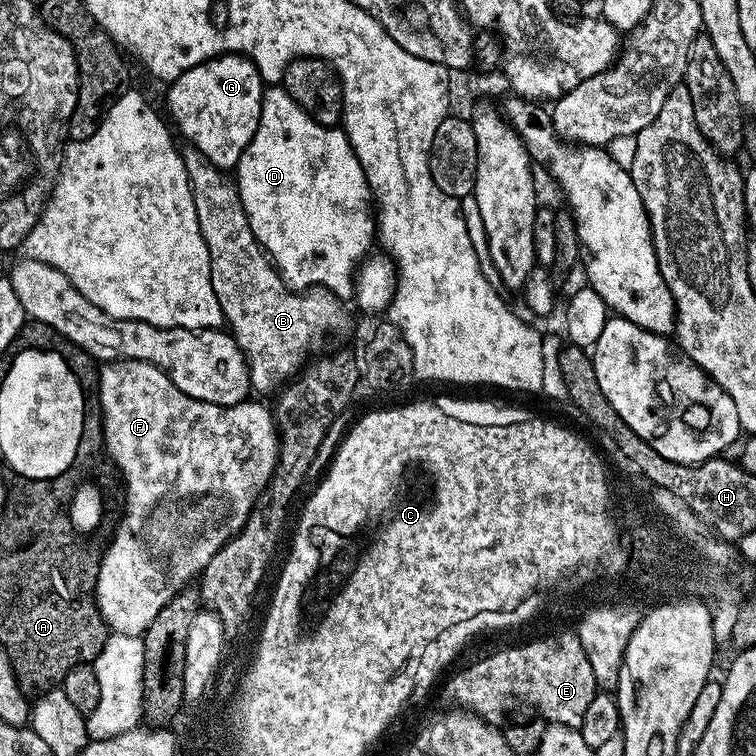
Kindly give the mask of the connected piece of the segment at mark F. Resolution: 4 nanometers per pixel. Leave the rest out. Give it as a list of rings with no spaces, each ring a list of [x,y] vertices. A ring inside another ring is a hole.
[[[110,360],[99,369],[99,374],[98,399],[102,436],[104,432],[104,444],[108,447],[113,462],[120,467],[120,472],[124,475],[124,488],[128,491],[128,497],[124,500],[124,517],[121,518],[104,556],[99,557],[100,573],[96,579],[96,605],[99,606],[102,618],[113,633],[122,636],[140,636],[148,629],[150,622],[158,618],[158,610],[162,610],[162,606],[166,606],[166,602],[170,602],[170,598],[177,596],[183,588],[189,587],[190,582],[195,581],[204,571],[206,562],[210,562],[210,558],[214,558],[214,554],[218,554],[218,550],[224,548],[224,543],[244,527],[258,494],[267,488],[268,481],[272,479],[276,462],[280,458],[280,438],[276,431],[273,413],[269,409],[267,412],[262,405],[252,404],[253,402],[235,404],[234,407],[227,408],[202,402],[198,398],[190,398],[190,394],[182,394],[182,390],[178,390],[178,386],[170,382],[170,378],[161,368],[145,360]]]

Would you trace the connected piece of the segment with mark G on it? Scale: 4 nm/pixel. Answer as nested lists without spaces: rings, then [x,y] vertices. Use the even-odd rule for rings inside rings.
[[[223,55],[219,59],[207,60],[186,70],[178,79],[167,85],[168,112],[173,120],[171,123],[174,128],[176,123],[175,131],[180,131],[188,139],[187,143],[197,148],[216,168],[235,169],[236,163],[242,158],[246,146],[250,146],[260,125],[265,87],[264,79],[258,74],[254,62],[247,56]]]

